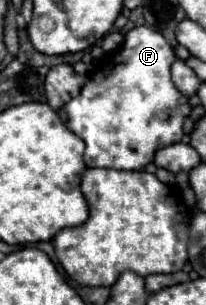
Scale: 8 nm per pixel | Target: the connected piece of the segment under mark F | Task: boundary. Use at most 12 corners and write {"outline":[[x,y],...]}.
{"outline":[[126,33],[58,111],[86,167],[140,171],[182,139],[172,47]]}

